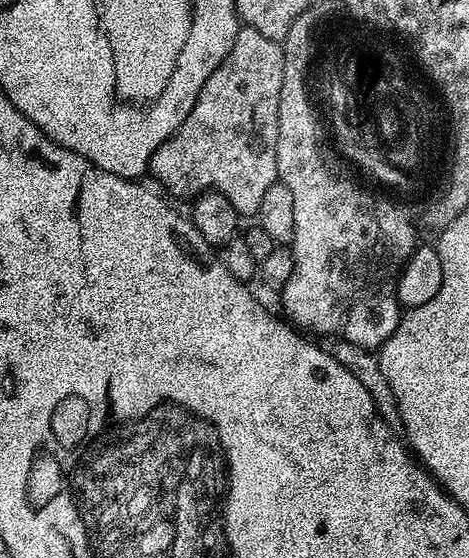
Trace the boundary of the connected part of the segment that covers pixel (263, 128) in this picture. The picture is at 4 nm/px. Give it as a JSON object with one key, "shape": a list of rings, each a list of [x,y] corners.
{"shape":[[[241,26],[236,32],[236,42],[230,53],[210,73],[202,93],[192,110],[185,115],[178,129],[152,155],[150,175],[153,175],[173,200],[195,200],[206,191],[217,191],[230,205],[234,205],[237,216],[255,217],[258,205],[266,189],[278,181],[276,173],[276,146],[278,145],[278,97],[282,93],[282,65],[284,48],[270,37],[262,37],[258,29]]]}

